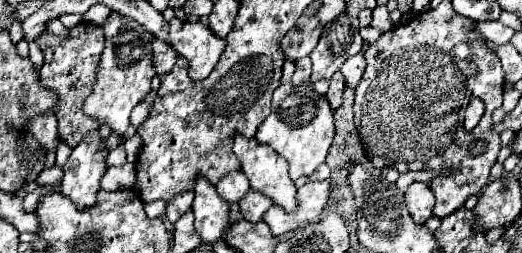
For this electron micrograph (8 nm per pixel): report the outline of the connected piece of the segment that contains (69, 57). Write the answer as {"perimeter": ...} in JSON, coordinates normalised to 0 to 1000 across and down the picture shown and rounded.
{"perimeter":[[[155,87],[144,111],[136,111],[132,150],[117,150],[117,142],[82,126],[71,150],[71,174],[86,221],[86,253],[79,269],[79,332],[86,348],[94,348],[98,364],[105,364],[105,379],[109,379],[102,443],[109,458],[113,545],[144,585],[170,514],[186,514],[193,498],[193,482],[186,482],[182,466],[167,466],[159,451],[159,403],[170,379],[170,356],[178,340],[186,245],[193,229],[197,182],[201,182],[197,111],[178,103],[170,87]]]}

